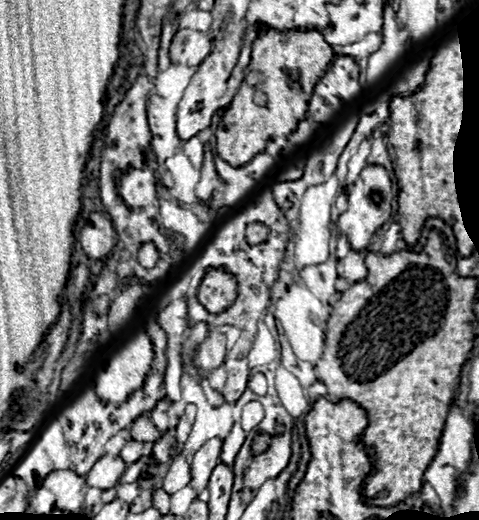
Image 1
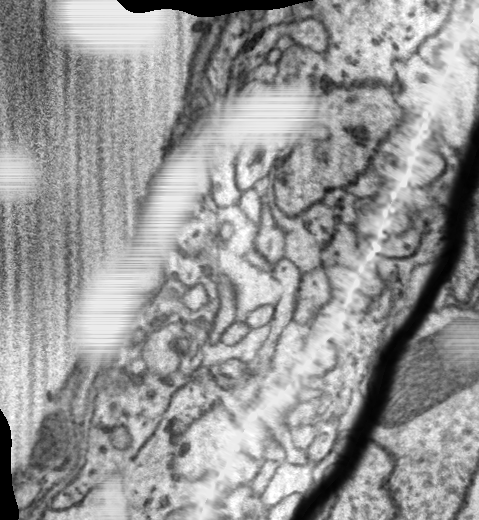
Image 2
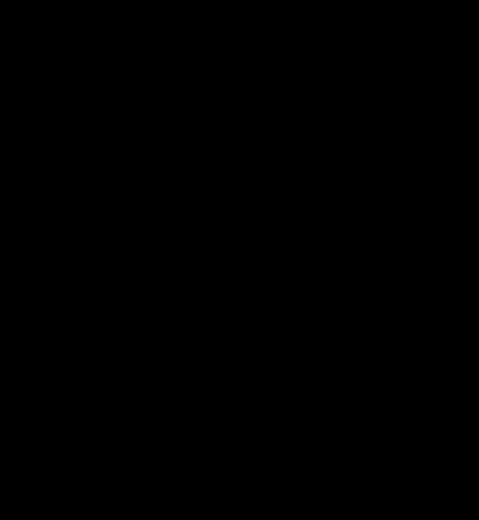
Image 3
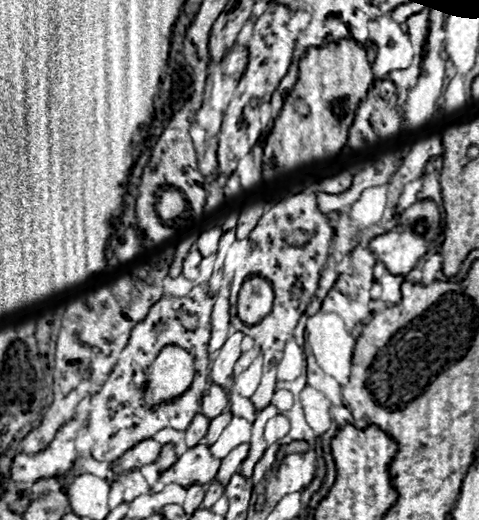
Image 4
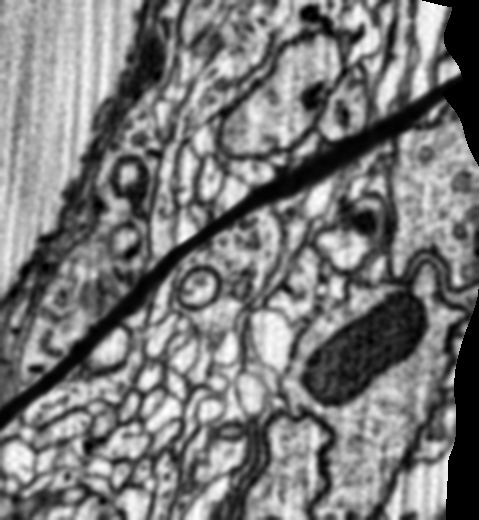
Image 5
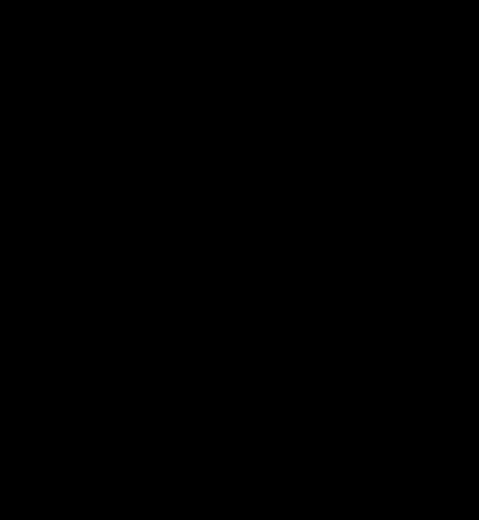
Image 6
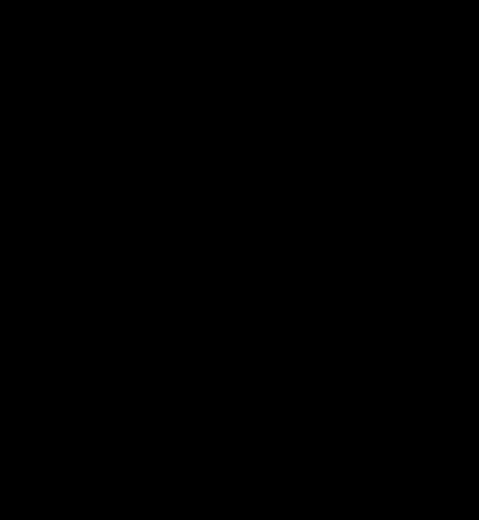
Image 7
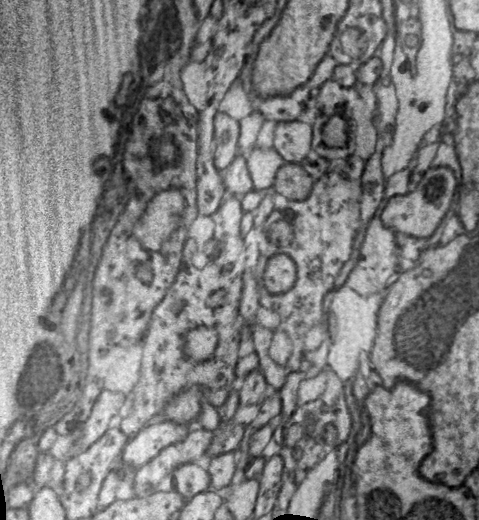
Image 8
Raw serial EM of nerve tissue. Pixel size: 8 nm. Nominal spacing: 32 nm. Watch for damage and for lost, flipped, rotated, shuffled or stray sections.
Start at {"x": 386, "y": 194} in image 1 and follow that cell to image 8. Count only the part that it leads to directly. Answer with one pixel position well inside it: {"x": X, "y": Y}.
{"x": 417, "y": 214}

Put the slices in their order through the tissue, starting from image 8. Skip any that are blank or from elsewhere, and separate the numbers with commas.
8, 5, 4, 2, 1

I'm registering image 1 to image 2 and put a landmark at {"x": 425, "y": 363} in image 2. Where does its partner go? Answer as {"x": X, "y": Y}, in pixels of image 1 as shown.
{"x": 387, "y": 317}

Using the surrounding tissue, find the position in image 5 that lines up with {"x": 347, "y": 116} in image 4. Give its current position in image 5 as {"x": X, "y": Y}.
{"x": 317, "y": 105}

